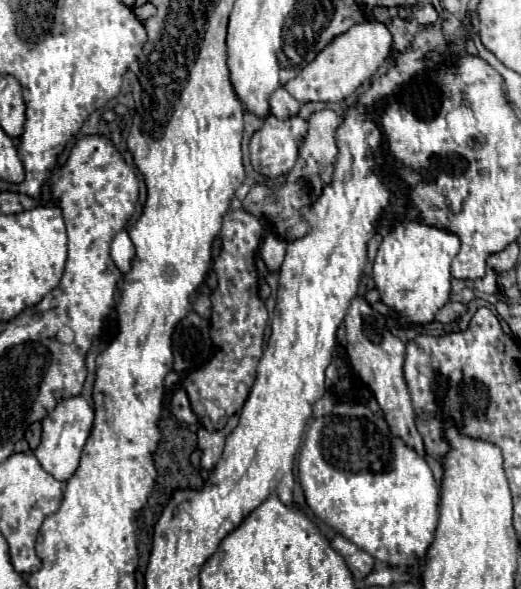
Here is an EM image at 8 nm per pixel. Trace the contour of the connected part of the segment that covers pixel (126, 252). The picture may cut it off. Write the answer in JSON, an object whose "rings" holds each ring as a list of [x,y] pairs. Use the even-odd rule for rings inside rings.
{"rings":[[[121,230],[115,238],[113,238],[113,244],[111,244],[111,258],[115,260],[117,268],[127,274],[127,270],[131,270],[131,260],[135,256],[135,246],[133,242],[129,240],[129,234],[125,230]]]}

